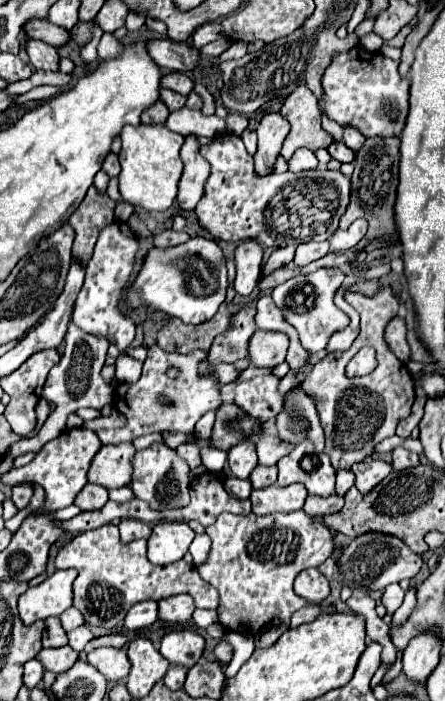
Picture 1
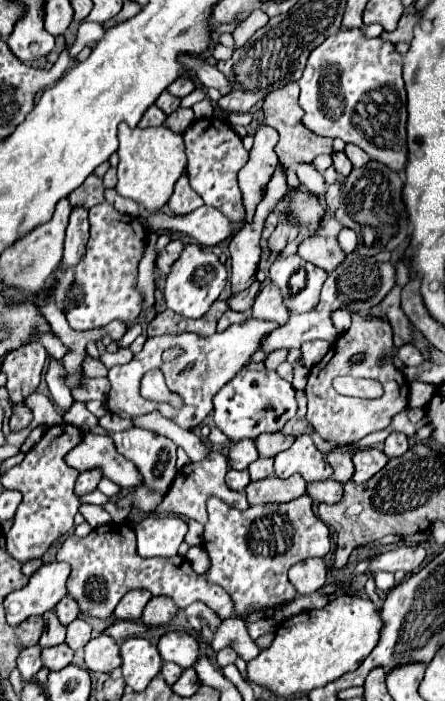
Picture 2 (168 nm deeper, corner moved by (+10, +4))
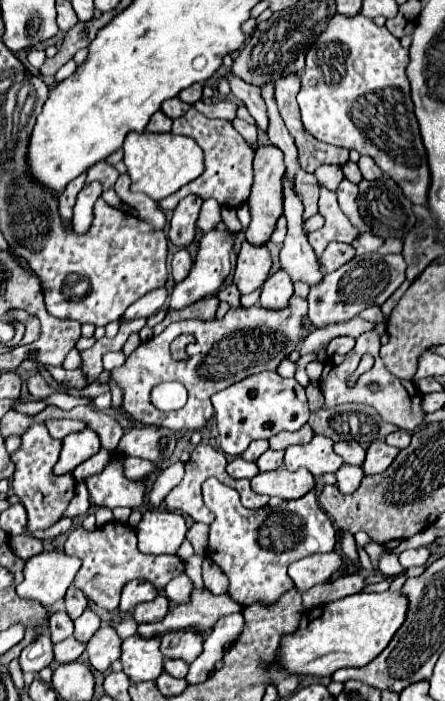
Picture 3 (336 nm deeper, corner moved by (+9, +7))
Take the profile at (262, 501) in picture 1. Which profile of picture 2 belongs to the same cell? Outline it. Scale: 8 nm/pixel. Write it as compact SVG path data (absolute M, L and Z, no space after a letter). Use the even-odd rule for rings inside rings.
M292 475L288 479L266 477L264 481L252 481L246 487L246 499L250 505L264 503L286 503L300 495L304 495L306 483L300 475Z

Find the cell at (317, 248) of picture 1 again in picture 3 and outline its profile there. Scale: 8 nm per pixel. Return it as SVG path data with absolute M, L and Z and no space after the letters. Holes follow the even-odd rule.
M331 242L321 258L321 266L325 272L335 272L337 268L341 268L343 264L347 264L349 260L353 260L355 256L355 248L351 244L343 244L343 242Z

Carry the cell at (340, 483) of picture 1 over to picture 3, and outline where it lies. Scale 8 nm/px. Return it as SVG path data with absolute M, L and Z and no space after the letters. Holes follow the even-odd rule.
M341 440L341 442L337 442L335 444L335 452L345 460L345 464L361 466L363 460L365 460L365 448L359 442L355 442L355 440L351 440L351 442Z

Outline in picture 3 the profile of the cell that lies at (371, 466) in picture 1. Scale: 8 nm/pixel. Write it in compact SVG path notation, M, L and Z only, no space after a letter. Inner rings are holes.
M373 442L367 450L367 458L363 464L365 474L381 474L389 468L389 464L395 460L395 456L399 454L397 448L385 444L385 442Z

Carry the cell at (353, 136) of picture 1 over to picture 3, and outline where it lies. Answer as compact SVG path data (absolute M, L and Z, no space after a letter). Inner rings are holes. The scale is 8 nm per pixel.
M361 156L361 160L359 160L359 168L361 168L365 180L379 180L379 178L383 176L383 172L379 170L379 166L377 166L369 156Z

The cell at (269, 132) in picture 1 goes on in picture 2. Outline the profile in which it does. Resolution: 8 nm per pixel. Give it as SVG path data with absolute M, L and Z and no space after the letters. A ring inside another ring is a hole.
M266 123L258 125L256 135L254 135L254 145L250 149L250 159L238 173L240 189L244 195L246 221L252 221L252 213L262 199L262 189L270 181L278 165L278 157L274 153L276 141L278 141L276 129L268 127Z

